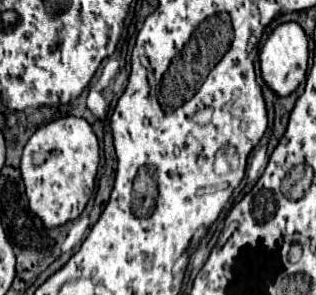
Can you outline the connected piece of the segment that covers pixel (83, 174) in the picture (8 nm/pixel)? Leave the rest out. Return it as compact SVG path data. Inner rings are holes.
M63 117L39 127L27 141L21 155L21 177L29 209L47 229L73 221L85 209L99 167L99 141L85 119Z

